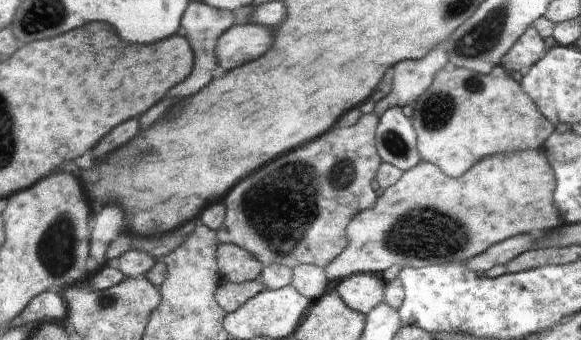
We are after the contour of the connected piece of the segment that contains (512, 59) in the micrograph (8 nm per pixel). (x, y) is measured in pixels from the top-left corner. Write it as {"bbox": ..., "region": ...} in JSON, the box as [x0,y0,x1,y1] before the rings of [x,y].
{"bbox":[501,25,547,72],"region":[[[535,25],[529,26],[527,32],[513,45],[501,60],[501,65],[509,72],[523,71],[524,68],[532,68],[547,54],[545,42],[541,40],[541,34]]]}

